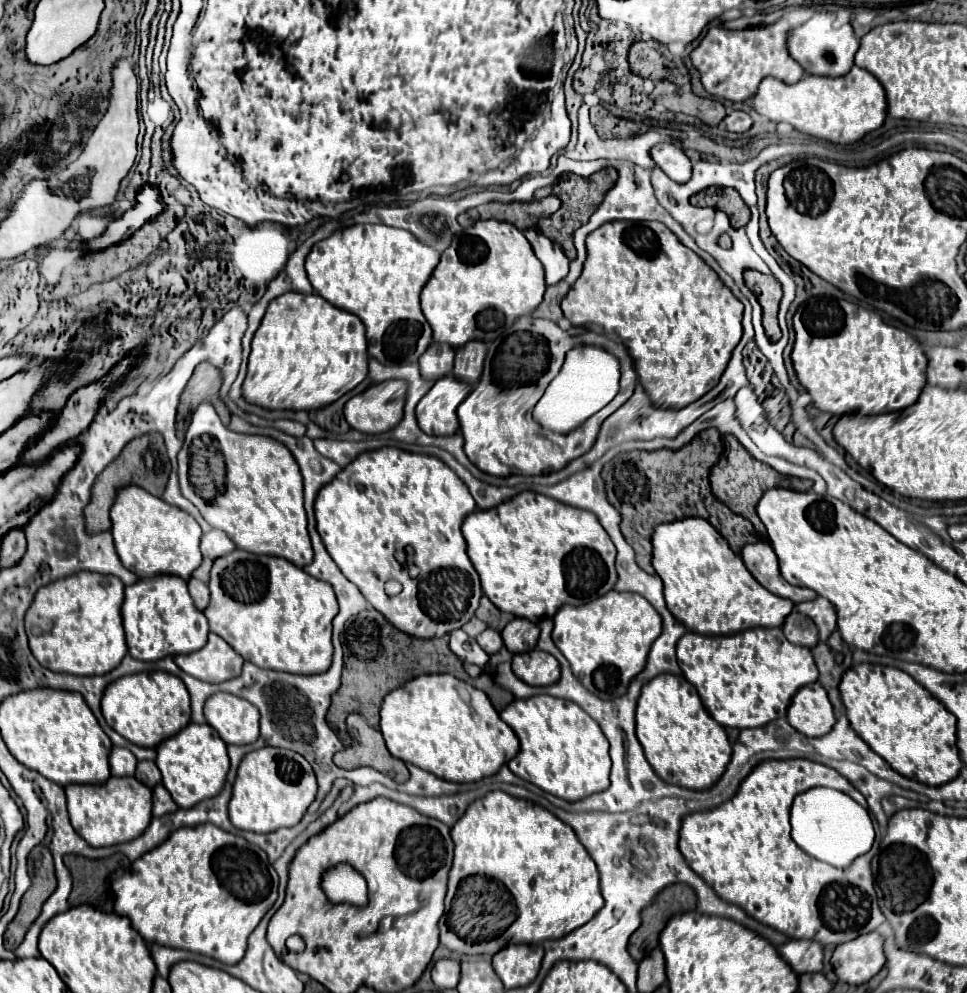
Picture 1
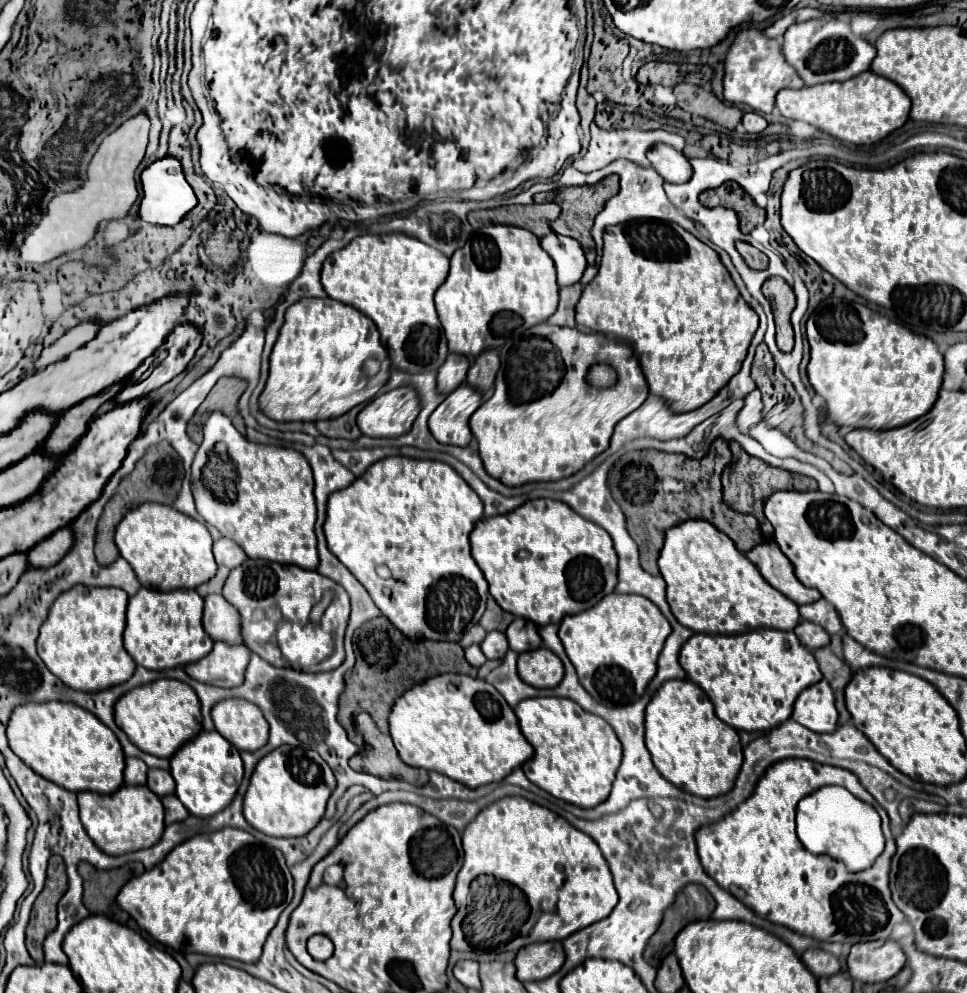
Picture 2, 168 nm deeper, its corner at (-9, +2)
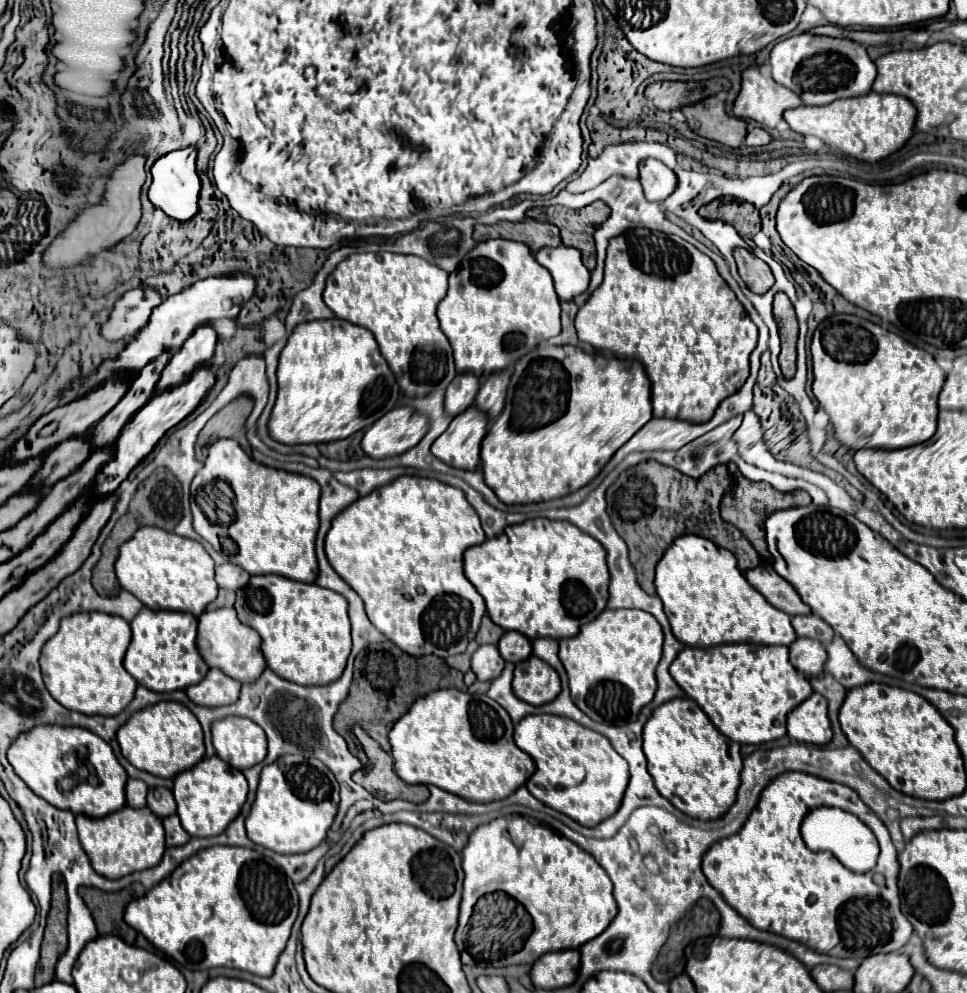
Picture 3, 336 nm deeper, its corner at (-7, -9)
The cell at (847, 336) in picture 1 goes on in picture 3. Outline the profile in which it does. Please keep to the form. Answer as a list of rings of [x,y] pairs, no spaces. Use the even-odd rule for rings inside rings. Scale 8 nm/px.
[[[832,315],[824,319],[812,337],[812,393],[820,407],[830,415],[834,437],[850,449],[902,449],[930,439],[936,431],[938,393],[944,385],[946,373],[936,365],[934,357],[906,339],[882,329],[880,325],[860,319],[856,315]]]

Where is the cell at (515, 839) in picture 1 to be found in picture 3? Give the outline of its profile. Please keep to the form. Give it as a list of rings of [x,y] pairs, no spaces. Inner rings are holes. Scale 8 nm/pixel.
[[[514,815],[498,817],[478,827],[462,849],[462,869],[466,877],[456,941],[458,945],[462,941],[464,949],[480,965],[530,965],[542,953],[578,949],[600,935],[618,911],[612,897],[612,881],[598,861],[570,839],[560,837],[544,823],[528,816],[519,816],[516,821]]]

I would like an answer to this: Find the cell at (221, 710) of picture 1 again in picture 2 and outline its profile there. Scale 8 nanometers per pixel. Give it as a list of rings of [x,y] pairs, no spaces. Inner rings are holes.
[[[228,698],[212,708],[216,732],[220,732],[240,752],[254,752],[268,742],[268,722],[256,704]]]

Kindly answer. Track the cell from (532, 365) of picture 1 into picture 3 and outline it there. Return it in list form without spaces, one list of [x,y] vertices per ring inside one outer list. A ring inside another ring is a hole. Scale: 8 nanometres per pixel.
[[[540,343],[534,351],[530,351],[528,355],[524,355],[522,359],[516,361],[514,365],[514,373],[510,377],[510,387],[508,387],[508,397],[506,397],[506,405],[502,409],[502,415],[498,415],[498,419],[494,419],[492,427],[488,429],[486,437],[482,439],[482,449],[480,449],[480,461],[482,461],[482,473],[486,479],[486,485],[498,495],[498,499],[502,499],[506,505],[516,505],[516,503],[538,503],[538,501],[548,501],[548,499],[556,499],[556,497],[564,497],[570,495],[574,491],[578,491],[580,487],[584,487],[586,483],[590,483],[598,471],[608,463],[608,459],[614,455],[614,451],[618,447],[622,447],[622,443],[626,443],[646,421],[650,421],[652,417],[652,407],[650,407],[650,381],[644,373],[642,363],[638,361],[630,361],[630,359],[618,359],[618,357],[604,357],[602,353],[586,353],[580,347],[572,347],[572,345],[548,345],[548,343]]]

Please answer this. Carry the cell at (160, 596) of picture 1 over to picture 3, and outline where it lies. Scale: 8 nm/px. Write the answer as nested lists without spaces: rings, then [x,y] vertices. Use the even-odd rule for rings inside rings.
[[[142,607],[130,621],[132,641],[124,657],[124,669],[152,691],[176,691],[198,683],[208,667],[196,649],[196,617],[180,611],[152,611]]]

